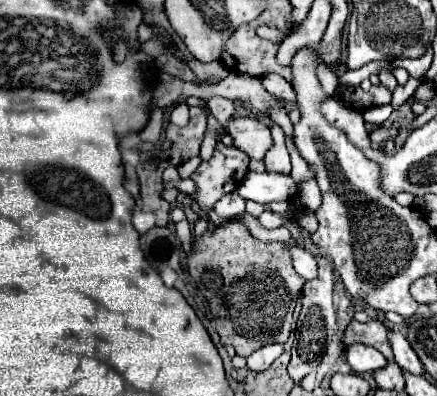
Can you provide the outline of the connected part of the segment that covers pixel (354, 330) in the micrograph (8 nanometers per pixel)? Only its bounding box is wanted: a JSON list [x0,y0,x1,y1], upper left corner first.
[342,321,392,361]

